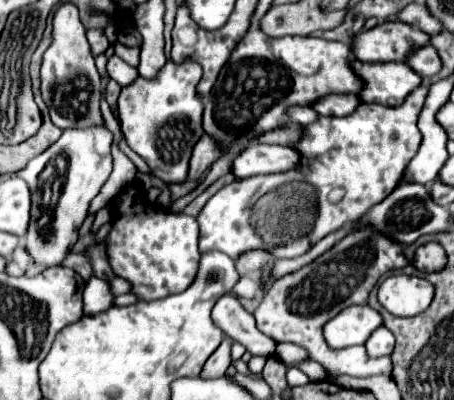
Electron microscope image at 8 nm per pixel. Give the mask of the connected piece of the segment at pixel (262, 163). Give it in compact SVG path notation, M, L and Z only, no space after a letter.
M252 144L246 148L232 164L232 174L236 178L250 178L258 174L278 174L294 170L302 160L296 148Z

